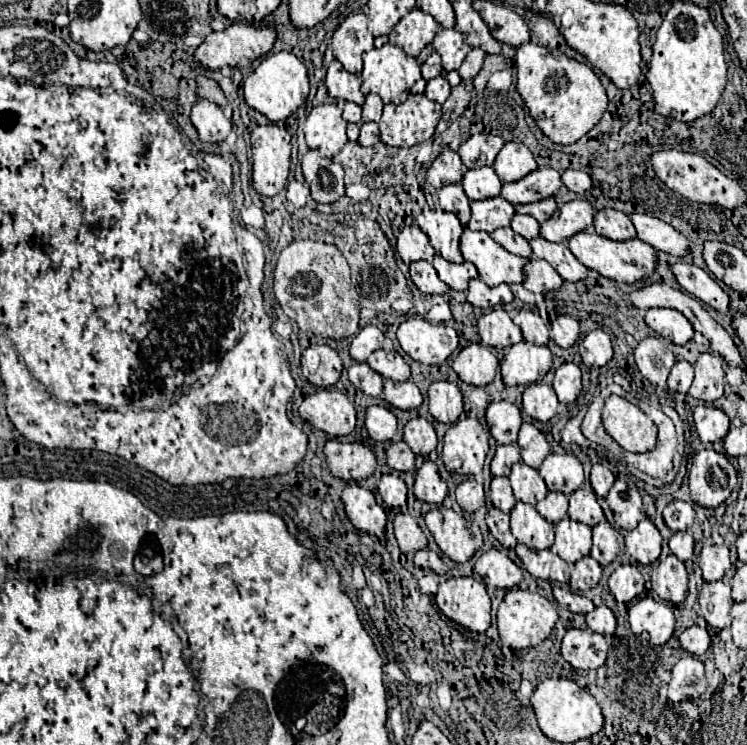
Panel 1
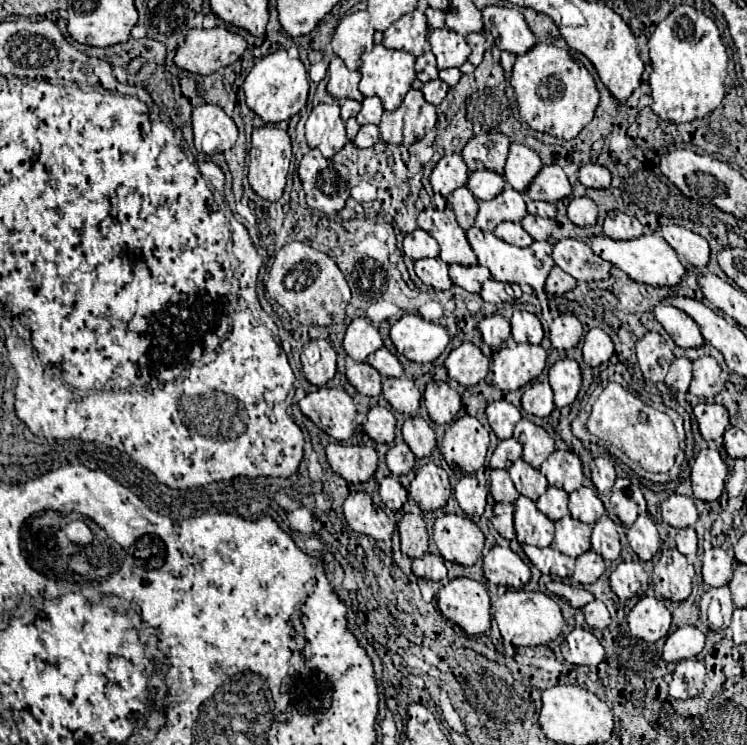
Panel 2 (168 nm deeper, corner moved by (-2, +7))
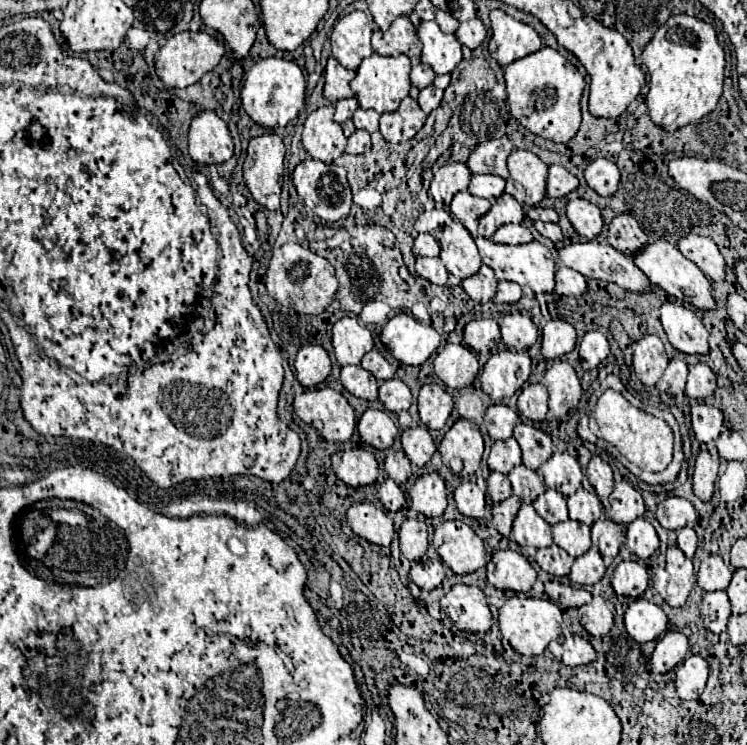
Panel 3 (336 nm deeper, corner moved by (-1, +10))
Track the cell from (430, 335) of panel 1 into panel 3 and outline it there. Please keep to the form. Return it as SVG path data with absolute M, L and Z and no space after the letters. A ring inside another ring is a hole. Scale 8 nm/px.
M401 312L383 326L381 342L401 364L419 366L439 348L441 336L433 326L421 324L413 316Z

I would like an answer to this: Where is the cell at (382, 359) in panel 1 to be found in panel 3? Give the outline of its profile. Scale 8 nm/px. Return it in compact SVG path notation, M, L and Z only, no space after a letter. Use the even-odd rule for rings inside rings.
M371 350L363 356L363 362L361 366L365 370L369 370L377 380L389 380L395 376L395 368L377 352L377 350Z

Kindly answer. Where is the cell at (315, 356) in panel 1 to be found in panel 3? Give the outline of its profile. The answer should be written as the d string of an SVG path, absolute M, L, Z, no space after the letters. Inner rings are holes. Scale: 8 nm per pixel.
M319 344L303 346L295 358L295 370L297 370L297 380L305 388L315 388L331 372L331 360L327 350Z

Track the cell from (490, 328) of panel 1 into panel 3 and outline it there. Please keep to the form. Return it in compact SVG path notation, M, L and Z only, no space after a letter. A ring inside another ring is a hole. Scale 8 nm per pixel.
M473 320L465 326L465 342L477 354L491 354L501 342L501 330L495 320Z

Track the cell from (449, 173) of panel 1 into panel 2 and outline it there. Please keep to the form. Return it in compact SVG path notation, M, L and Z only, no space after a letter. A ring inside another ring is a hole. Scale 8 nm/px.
M458 153L444 155L434 167L430 177L434 193L442 197L448 197L454 189L466 185L466 181L468 181L468 167L464 165L464 159Z

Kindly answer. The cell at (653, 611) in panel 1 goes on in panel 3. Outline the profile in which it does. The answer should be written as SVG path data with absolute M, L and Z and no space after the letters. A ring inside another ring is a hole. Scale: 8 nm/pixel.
M637 598L625 612L625 628L635 642L645 644L649 640L657 640L667 630L667 614L661 606L645 598Z

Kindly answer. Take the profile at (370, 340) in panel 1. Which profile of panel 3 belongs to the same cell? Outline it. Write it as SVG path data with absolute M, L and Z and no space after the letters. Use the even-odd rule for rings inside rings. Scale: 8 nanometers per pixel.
M345 316L333 326L333 350L341 366L359 364L373 350L373 334L357 318Z

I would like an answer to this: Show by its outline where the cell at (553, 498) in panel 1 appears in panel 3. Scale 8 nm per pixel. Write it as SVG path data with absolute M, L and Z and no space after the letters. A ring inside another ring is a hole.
M545 490L533 502L533 508L549 524L557 524L557 522L569 520L569 516L567 516L567 502L565 502L563 494L557 492L557 490Z

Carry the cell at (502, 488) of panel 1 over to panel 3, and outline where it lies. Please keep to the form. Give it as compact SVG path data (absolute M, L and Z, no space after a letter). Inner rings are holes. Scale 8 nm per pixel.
M491 472L491 476L487 478L487 492L489 492L493 502L507 500L513 494L509 478L505 474L501 474L501 472Z

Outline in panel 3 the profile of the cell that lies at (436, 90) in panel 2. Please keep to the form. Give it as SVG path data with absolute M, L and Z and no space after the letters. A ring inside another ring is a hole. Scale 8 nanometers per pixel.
M427 86L427 88L423 88L423 90L419 92L417 102L419 102L419 106L429 114L431 110L435 110L435 108L439 106L441 98L443 98L443 90L439 90L437 86Z

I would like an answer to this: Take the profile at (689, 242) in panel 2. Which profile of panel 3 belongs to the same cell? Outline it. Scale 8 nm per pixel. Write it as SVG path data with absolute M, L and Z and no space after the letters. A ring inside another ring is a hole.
M685 234L683 238L679 238L677 248L687 260L695 262L705 276L709 276L711 280L725 280L723 256L711 238L699 234Z

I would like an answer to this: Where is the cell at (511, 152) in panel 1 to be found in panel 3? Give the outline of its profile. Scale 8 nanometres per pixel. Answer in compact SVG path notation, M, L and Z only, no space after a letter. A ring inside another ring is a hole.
M513 150L507 164L509 178L505 192L509 192L521 204L527 206L539 204L545 198L547 164L529 150Z

